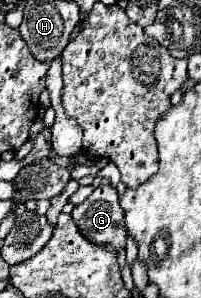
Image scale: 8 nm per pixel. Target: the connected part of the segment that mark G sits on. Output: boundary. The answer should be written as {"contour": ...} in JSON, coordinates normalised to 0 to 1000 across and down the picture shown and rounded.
{"contour":[[[493,624],[353,711],[413,792],[473,819],[592,839],[622,826],[622,711],[592,685],[582,631]]]}

